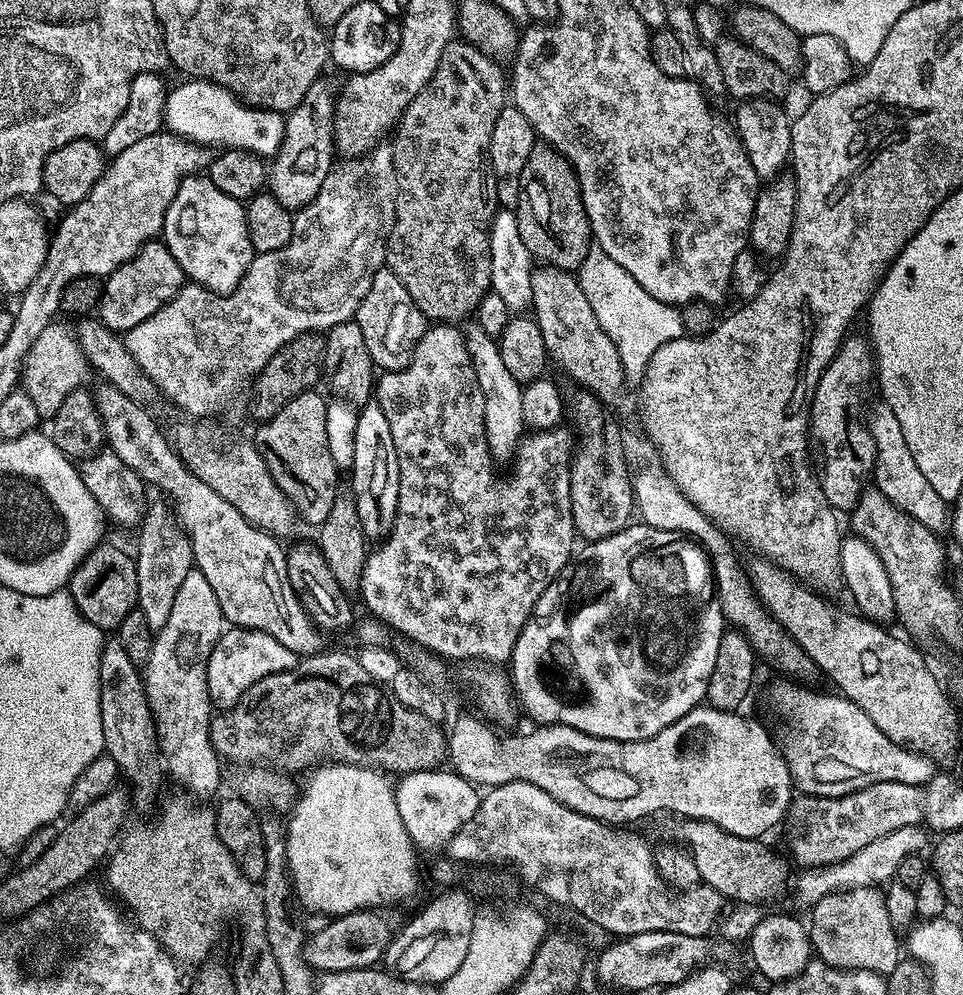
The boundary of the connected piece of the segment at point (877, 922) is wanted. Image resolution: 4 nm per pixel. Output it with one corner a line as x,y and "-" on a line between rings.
879,887
846,888
826,894
811,905
812,924
807,925
812,951
819,959
840,969
874,971
888,978
902,959
902,940
890,926
884,892

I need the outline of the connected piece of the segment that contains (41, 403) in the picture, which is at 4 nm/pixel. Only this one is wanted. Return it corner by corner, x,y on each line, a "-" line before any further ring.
53,322
46,326
46,330
42,330
42,334
38,334
38,338
34,338
34,344
24,355
18,376
22,381
23,392
28,395
30,402
34,402
40,417
51,418
58,414
58,406
62,406
66,394
81,387
84,368
86,361
73,329
63,328
60,322

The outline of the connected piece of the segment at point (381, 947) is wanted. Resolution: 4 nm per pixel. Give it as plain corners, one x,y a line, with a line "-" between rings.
364,909
348,912
335,917
324,928
305,939
301,949
304,962
313,970
322,974
348,969
368,968
377,965
387,952
392,932
381,913

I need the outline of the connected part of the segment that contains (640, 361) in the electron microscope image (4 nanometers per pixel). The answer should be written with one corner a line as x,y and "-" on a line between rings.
593,247
580,263
578,279
582,294
586,294
586,302
590,302
590,310
594,310
594,318
598,318
610,342
614,342
624,368
624,384
639,385
654,350
685,335
680,308
658,302
658,298
646,294
646,290
642,290
642,286
638,286
638,282
634,282
634,278
630,278
630,274
626,274
626,270
622,270
622,266
601,248

